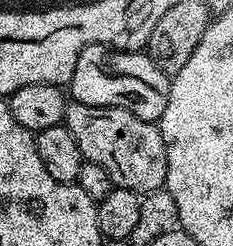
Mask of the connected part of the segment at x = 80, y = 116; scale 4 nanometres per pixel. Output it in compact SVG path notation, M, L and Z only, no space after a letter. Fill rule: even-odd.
M69 103L64 124L74 134L85 160L94 162L110 174L113 185L131 192L157 192L166 185L166 142L151 120L138 118L130 110L110 106Z

